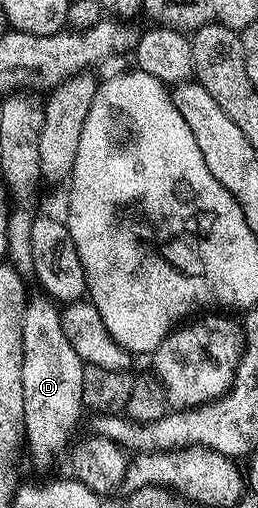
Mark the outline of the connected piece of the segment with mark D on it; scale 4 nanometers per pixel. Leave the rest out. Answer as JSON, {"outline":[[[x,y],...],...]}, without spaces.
{"outline":[[[31,298],[27,302],[22,321],[22,340],[25,446],[29,458],[31,455],[35,465],[46,471],[69,445],[82,419],[82,390],[87,390],[88,376],[82,359],[76,357],[76,349],[72,349],[72,345],[68,345],[68,337],[64,337],[62,313],[53,298]]]}

